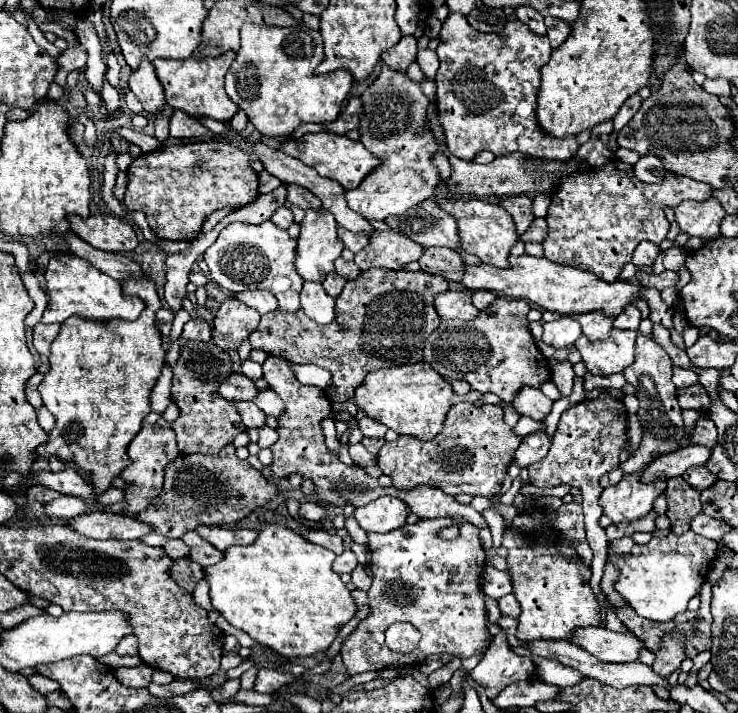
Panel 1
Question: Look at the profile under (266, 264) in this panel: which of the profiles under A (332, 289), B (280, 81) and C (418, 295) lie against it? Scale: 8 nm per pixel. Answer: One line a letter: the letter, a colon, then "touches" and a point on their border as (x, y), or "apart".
A: apart
B: apart
C: touches (288, 312)

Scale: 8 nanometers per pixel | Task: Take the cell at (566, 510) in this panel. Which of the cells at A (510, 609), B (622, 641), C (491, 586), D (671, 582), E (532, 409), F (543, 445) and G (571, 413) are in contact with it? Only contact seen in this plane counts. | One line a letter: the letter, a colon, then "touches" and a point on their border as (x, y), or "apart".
A: touches (518, 603)
B: touches (581, 627)
C: touches (511, 581)
D: apart
E: apart
F: apart
G: touches (595, 596)

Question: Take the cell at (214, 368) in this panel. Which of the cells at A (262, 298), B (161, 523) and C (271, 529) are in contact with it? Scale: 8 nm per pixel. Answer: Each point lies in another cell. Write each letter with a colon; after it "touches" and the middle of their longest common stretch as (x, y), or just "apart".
A: apart
B: touches (206, 453)
C: apart

